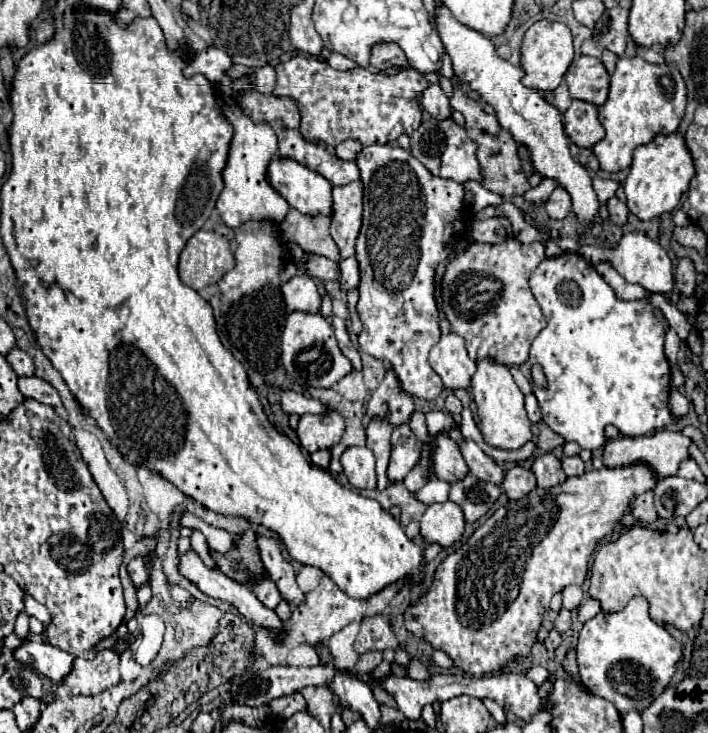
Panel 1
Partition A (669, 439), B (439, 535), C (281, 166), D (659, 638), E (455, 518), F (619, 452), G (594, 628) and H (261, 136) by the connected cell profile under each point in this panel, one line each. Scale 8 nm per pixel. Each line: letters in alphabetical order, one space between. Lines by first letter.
A F
B E
C
D G
H

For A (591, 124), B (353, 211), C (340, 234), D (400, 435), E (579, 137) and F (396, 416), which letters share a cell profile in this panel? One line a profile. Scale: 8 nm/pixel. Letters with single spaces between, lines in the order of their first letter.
A E
B C
D
F

